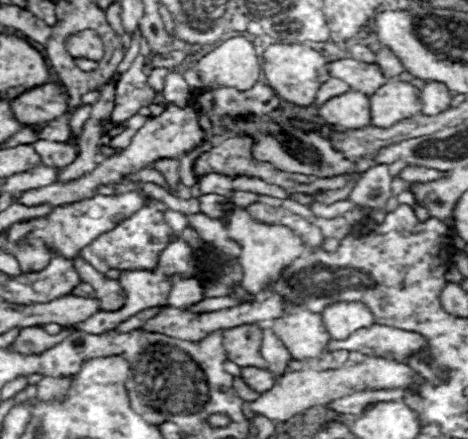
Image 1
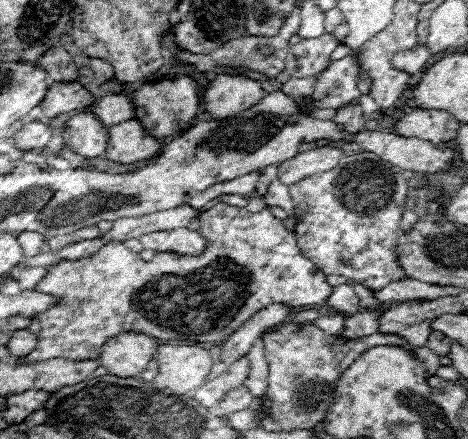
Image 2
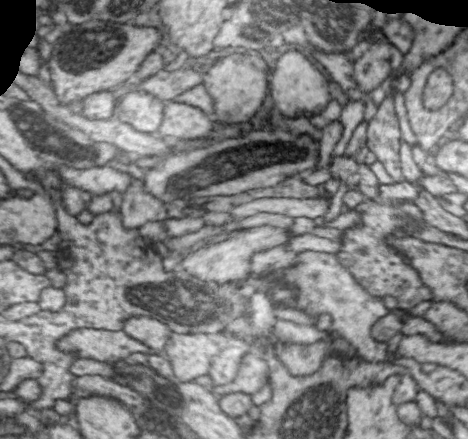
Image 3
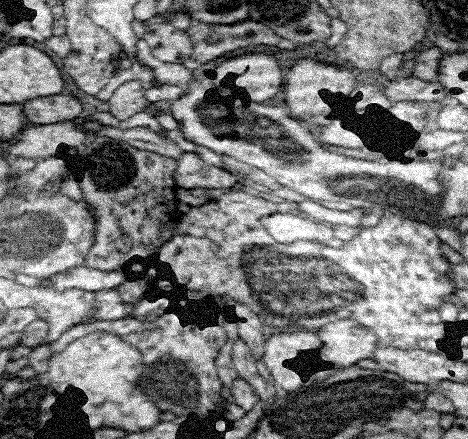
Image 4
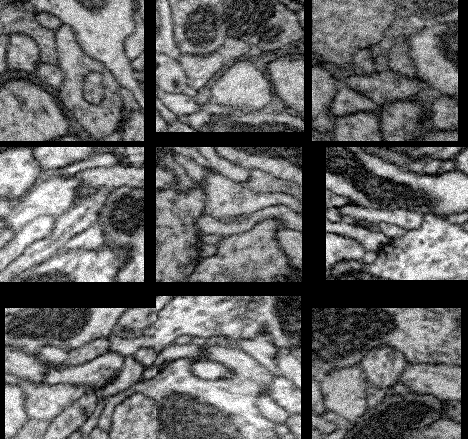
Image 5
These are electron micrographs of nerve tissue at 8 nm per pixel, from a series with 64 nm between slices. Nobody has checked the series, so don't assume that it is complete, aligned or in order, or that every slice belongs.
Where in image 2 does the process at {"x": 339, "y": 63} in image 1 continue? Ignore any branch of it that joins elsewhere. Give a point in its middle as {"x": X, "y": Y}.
{"x": 60, "y": 98}

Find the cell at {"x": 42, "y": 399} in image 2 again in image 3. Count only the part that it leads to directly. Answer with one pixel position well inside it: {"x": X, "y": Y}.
{"x": 24, "y": 368}

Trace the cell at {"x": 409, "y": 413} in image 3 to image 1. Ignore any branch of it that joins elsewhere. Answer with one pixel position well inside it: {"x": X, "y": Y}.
{"x": 56, "y": 389}

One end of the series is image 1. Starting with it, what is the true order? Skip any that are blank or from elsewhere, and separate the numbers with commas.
1, 3, 5, 4, 2

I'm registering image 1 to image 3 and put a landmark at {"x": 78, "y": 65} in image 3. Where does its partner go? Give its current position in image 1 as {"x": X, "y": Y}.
{"x": 465, "y": 60}

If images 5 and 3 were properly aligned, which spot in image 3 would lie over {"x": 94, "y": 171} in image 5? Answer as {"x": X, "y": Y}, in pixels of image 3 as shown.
{"x": 432, "y": 184}

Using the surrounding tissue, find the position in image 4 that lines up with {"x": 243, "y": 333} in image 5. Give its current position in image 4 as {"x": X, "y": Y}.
{"x": 223, "y": 286}

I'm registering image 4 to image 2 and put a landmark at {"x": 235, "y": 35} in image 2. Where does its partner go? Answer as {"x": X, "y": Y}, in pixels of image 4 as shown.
{"x": 254, "y": 20}

